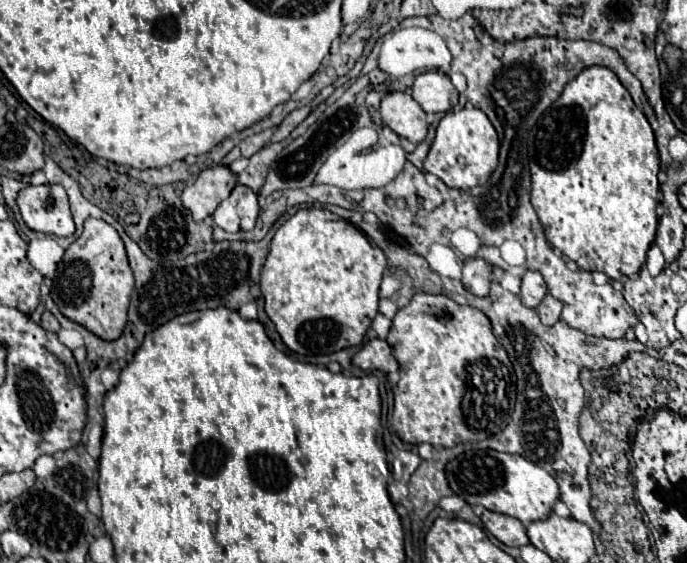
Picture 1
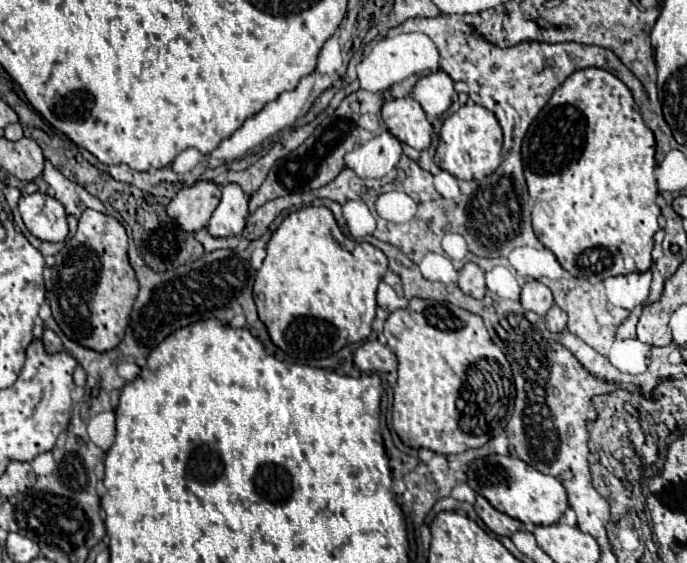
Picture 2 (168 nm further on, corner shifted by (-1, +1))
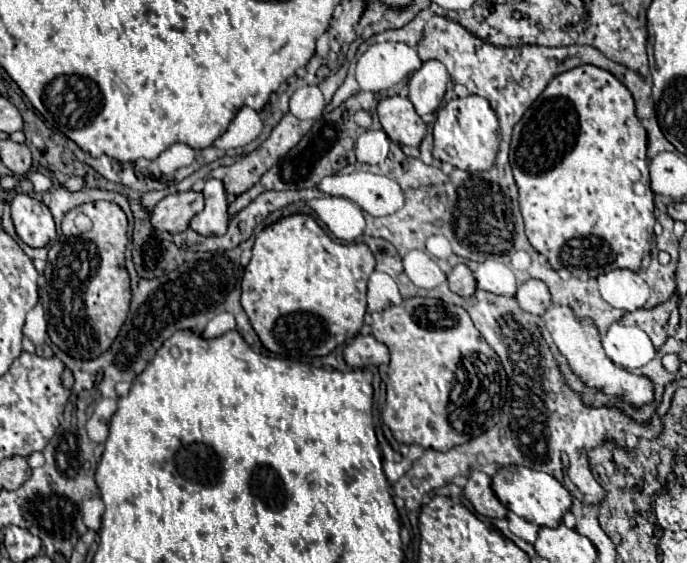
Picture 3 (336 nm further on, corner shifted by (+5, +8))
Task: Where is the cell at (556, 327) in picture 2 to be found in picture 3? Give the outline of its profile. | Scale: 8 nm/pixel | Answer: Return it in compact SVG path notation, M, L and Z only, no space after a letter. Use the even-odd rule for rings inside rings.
M552 304L546 314L542 316L546 328L552 334L554 344L558 346L558 350L568 358L572 370L590 386L600 386L606 394L616 394L620 398L624 398L626 402L632 402L636 406L650 402L652 400L652 384L648 382L648 378L644 376L634 376L630 372L626 372L624 368L618 368L602 350L600 346L600 334L598 330L592 326L590 320L578 320L574 316L574 312L568 306L558 306Z

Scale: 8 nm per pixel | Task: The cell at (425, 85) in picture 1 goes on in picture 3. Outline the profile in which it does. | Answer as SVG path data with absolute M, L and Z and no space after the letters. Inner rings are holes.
M428 60L418 72L414 72L408 82L408 98L420 116L436 112L449 82L450 76L444 64L438 60Z

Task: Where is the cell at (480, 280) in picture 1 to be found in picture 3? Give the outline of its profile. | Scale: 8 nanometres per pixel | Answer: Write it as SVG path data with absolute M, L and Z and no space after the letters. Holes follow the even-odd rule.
M458 264L450 274L448 274L448 284L450 290L460 294L462 298L468 298L476 292L476 278L474 272L466 264Z

